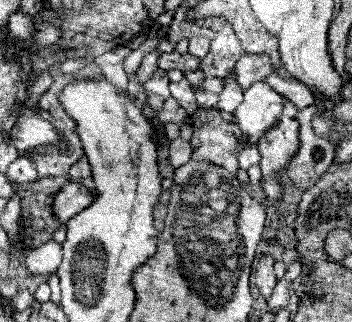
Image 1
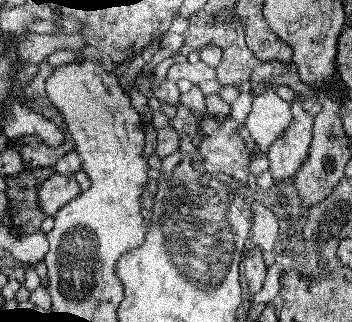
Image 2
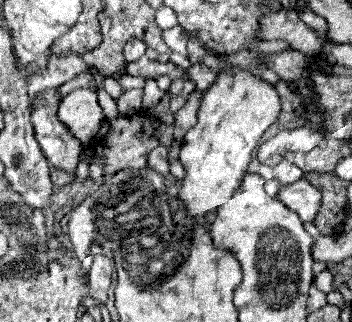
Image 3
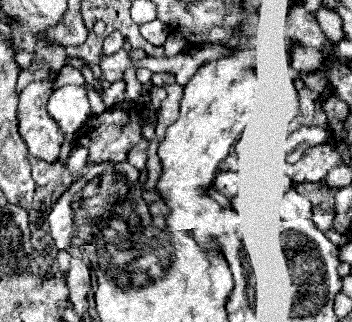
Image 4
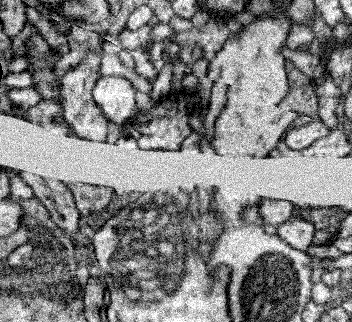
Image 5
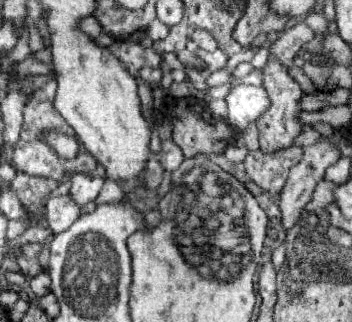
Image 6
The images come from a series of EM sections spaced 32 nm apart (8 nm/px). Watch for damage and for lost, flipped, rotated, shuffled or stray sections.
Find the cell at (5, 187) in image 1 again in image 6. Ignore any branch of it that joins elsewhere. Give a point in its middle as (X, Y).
(10, 207)

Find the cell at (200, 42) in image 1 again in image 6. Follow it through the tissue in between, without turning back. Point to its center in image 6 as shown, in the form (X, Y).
(204, 41)

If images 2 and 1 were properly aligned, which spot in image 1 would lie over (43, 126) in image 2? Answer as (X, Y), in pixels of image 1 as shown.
(54, 136)

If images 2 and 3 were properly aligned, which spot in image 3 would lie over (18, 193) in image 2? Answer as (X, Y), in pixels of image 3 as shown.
(338, 196)

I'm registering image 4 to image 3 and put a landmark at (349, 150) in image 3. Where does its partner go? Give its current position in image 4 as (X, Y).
(335, 159)

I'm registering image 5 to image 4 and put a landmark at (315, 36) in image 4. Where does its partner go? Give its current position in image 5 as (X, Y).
(310, 13)

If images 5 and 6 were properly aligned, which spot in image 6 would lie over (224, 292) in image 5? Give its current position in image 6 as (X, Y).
(134, 259)

